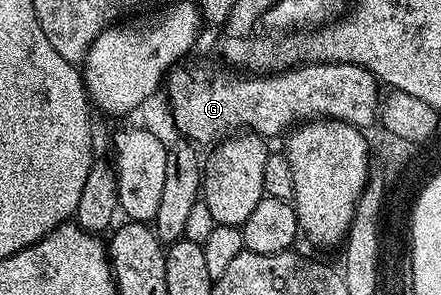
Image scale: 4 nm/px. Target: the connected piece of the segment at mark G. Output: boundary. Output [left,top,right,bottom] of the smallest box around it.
[164,61,380,147]

